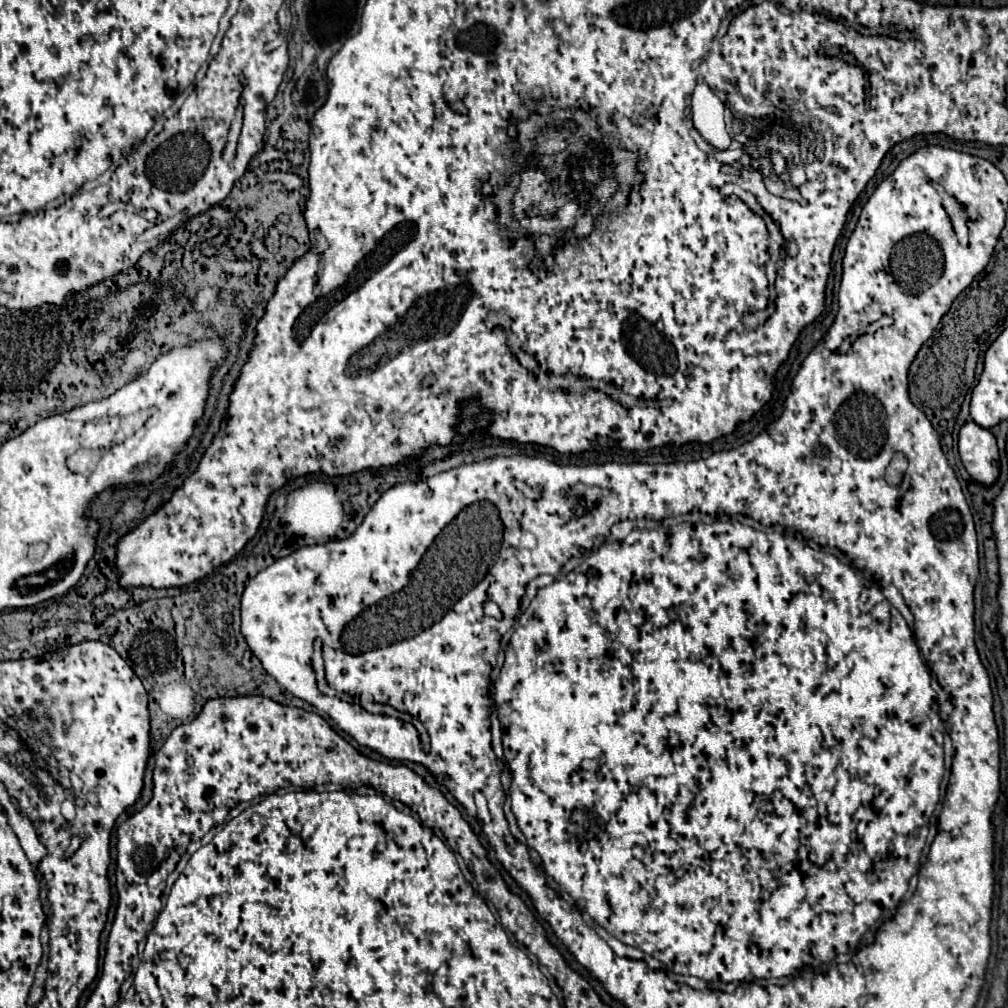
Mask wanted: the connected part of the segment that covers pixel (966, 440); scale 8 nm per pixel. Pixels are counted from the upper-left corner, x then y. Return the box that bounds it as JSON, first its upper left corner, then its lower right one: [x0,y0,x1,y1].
[959,422,999,486]

